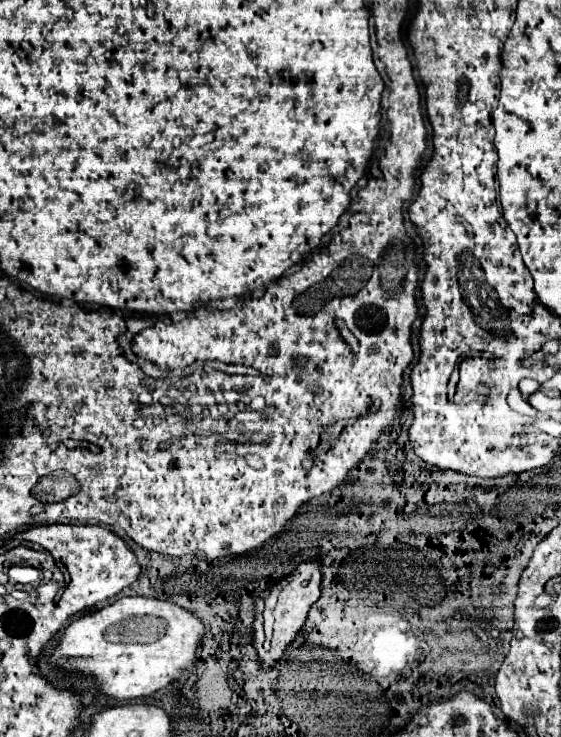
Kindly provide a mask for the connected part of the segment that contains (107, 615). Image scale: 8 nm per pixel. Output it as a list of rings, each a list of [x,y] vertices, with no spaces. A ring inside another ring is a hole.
[[[123,597],[73,621],[49,661],[61,669],[91,675],[99,693],[135,699],[165,689],[187,675],[197,663],[197,647],[203,639],[205,623],[189,609],[167,599]]]

